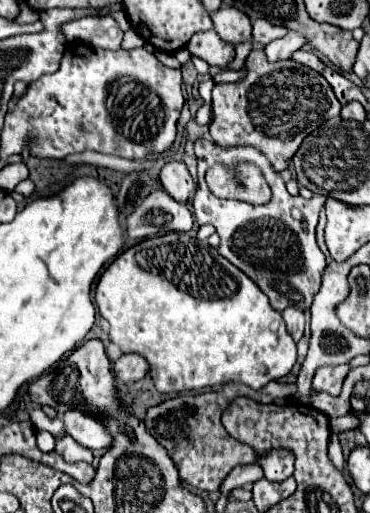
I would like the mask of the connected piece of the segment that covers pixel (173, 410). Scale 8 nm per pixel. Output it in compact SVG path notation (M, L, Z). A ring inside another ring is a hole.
M227 383L219 391L165 399L163 403L147 411L147 419L145 419L147 431L167 449L169 457L179 469L179 477L197 489L203 489L209 493L219 491L219 485L227 477L227 473L241 463L249 463L249 465L259 463L267 473L269 481L283 481L293 475L295 455L291 449L271 449L263 457L259 457L253 447L235 441L225 431L225 427L221 425L221 413L227 407L227 403L237 395L241 395L241 383L239 385ZM263 463L269 463L269 465L263 465Z

